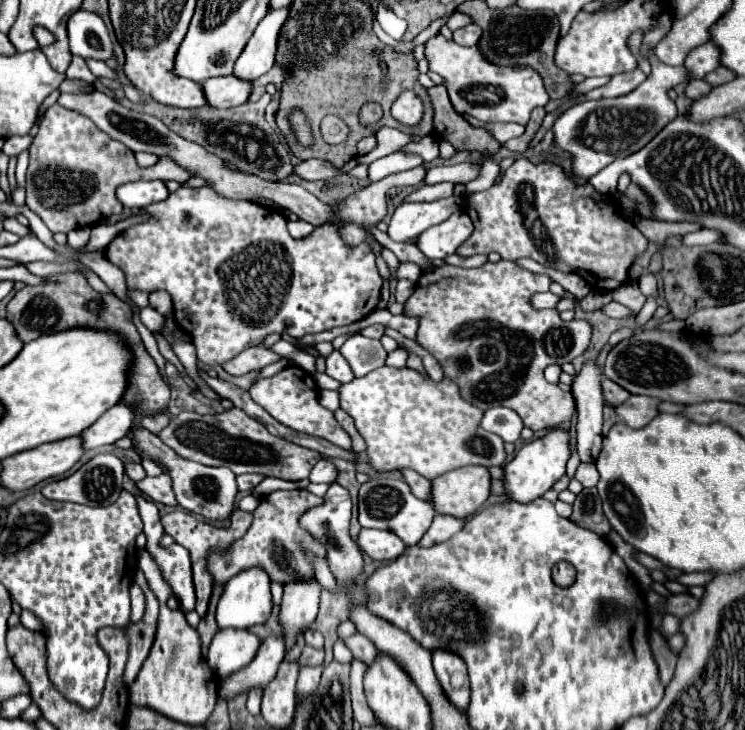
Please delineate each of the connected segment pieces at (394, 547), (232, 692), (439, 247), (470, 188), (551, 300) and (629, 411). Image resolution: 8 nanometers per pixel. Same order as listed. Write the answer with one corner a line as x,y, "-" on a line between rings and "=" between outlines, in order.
362,528
358,534
360,548
372,558
372,560
394,560
404,554
406,544
394,534
386,530
368,530
=
268,636
266,640
262,640
262,646
260,646
256,658
246,668
228,676
220,684
218,696
228,700
252,686
264,688
276,676
276,670
278,670
280,662
284,660
284,654
286,654
284,636
=
454,212
442,224
436,224
426,232
422,232
416,238
416,246
424,256
442,260
444,256
454,254
456,248
470,236
470,232
472,232
470,218
462,212
=
492,158
492,160
484,162
480,170
482,170
482,176
478,176
478,178
474,178
474,180
470,180
470,182
466,184
466,194
470,194
470,192
480,192
480,190
486,190
486,188
494,186
496,178
500,176
500,162
=
546,292
546,294
534,294
530,298
530,304
534,308
554,308
558,302
558,296
554,296
552,292
=
630,396
620,406
616,406
618,422
624,422
628,428
644,428
656,414
658,400
648,396

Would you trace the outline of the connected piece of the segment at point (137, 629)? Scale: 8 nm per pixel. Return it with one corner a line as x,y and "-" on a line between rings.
142,570
136,572
134,580
142,586
142,590
146,594
146,614
144,614
142,622
130,624
126,628
126,634
130,636
130,660
128,660
126,672
124,672
126,686
130,686
134,682
138,668
142,668
142,664
152,648
152,642
156,636
156,620
158,620
158,600
154,600
154,594
150,592
150,588
142,576

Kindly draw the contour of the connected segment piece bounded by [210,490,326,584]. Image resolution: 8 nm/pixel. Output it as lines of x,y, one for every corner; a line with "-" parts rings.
278,490
270,496
262,498
260,506
254,510
254,522
242,540
236,540
230,546
230,552
222,552
222,556
210,556
210,570
214,572
214,582
226,584
238,572
260,566
272,576
270,580
278,580
282,584
290,580
304,580
312,576
312,566
304,558
304,550
312,550
318,556
326,554
326,546
316,540
310,532
300,526
300,516
314,506
320,506
322,498
306,492
306,490

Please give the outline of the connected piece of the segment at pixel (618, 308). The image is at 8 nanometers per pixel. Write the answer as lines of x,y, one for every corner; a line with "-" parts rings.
608,302
606,306
602,306
602,312
606,316
610,316
610,318
626,318
626,316
630,316
630,312
618,302

